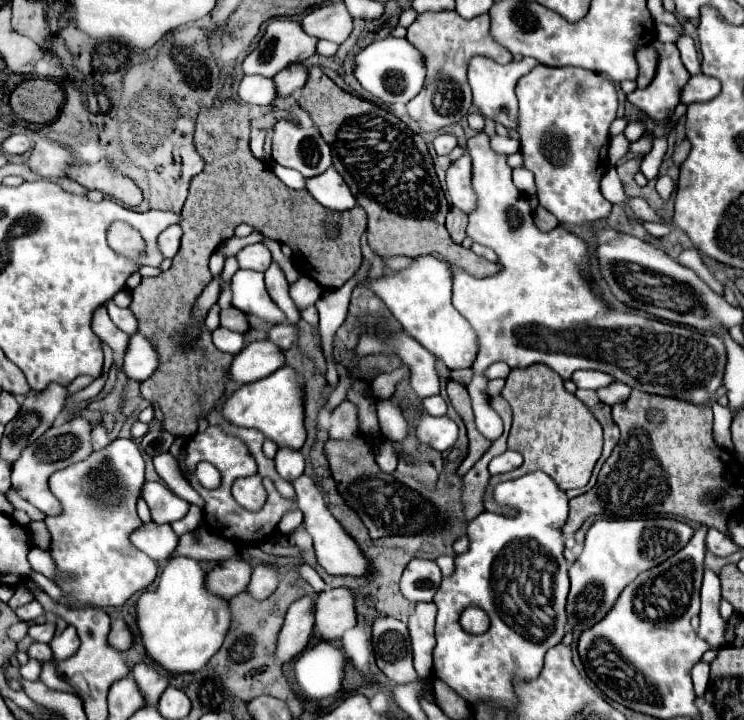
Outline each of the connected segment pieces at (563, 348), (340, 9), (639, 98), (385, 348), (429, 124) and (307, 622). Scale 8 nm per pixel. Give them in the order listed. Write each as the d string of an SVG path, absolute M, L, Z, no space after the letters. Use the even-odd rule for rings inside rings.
M479 132L479 136L473 136L469 138L467 142L467 150L473 158L473 190L477 192L477 198L479 198L479 204L477 204L477 210L473 214L469 214L469 226L467 226L467 234L473 238L473 242L481 242L485 246L489 246L497 256L499 256L499 266L501 270L489 278L473 278L471 274L467 274L465 270L457 268L455 264L449 264L449 270L453 274L453 298L455 298L455 308L459 312L463 312L463 316L471 322L473 330L477 332L479 336L479 356L475 360L475 364L472 365L472 369L475 370L475 376L473 376L467 389L471 397L472 407L475 416L475 423L478 430L487 439L493 441L497 439L503 432L503 422L498 414L488 414L488 394L487 384L488 379L484 376L483 370L493 364L493 362L507 362L511 368L527 368L531 364L545 364L549 366L551 370L555 370L563 380L569 380L571 374L579 368L589 368L589 370L601 370L605 374L611 374L615 380L619 382L625 382L629 384L631 388L637 388L641 392L649 392L649 394L659 394L659 396L671 396L671 398L679 398L679 400L685 400L685 402L691 402L691 404L697 404L697 406L709 406L711 398L715 396L715 392L719 390L719 386L723 384L723 374L725 374L725 344L723 340L719 340L715 334L703 334L701 330L695 330L695 328L689 328L689 326L683 326L683 324L669 324L669 322L663 322L663 320L655 320L655 318L647 318L643 314L637 314L637 312L609 312L607 304L603 302L601 296L597 296L591 286L587 284L585 280L585 272L589 270L589 246L579 238L575 236L573 232L557 226L555 230L551 232L541 232L535 222L533 222L533 212L531 212L531 206L529 206L529 200L523 192L519 192L515 188L515 184L511 182L511 166L507 164L507 154L499 154L491 148L489 144L489 136Z
M337 2L337 4L325 4L311 10L309 14L303 16L301 24L305 32L341 44L349 38L353 30L353 16L349 14L343 2Z
M655 42L655 48L659 50L657 76L647 90L635 90L627 94L627 100L651 120L661 122L673 116L673 110L681 98L681 90L689 82L691 74L681 64L675 44Z
M405 332L393 334L389 338L377 338L377 336L365 334L355 348L355 358L359 359L373 352L385 352L385 354L395 352L397 356L401 356L401 360L409 366L413 374L411 386L419 398L439 394L439 376L435 370L435 356L429 354L417 340L413 340Z
M425 12L419 14L417 20L407 28L407 40L421 50L427 64L425 88L407 104L409 116L419 124L421 130L437 132L467 116L467 110L471 106L471 88L467 86L469 58L481 54L499 64L507 64L513 60L513 54L499 42L495 42L489 30L489 14L465 20L457 12Z
M317 594L303 596L287 610L285 624L279 632L279 644L277 644L277 660L281 660L281 664L289 662L291 658L295 658L305 650L315 626L315 618L313 618L315 596Z

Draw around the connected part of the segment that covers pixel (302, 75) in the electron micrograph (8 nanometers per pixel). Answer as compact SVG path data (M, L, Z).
M301 62L299 64L291 64L289 68L283 68L273 78L275 84L277 84L279 96L289 96L295 88L303 88L305 82L307 82L307 76L309 76L309 68L303 66Z

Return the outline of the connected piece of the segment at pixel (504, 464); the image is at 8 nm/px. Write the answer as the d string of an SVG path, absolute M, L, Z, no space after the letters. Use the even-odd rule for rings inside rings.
M507 450L505 454L493 458L489 462L489 474L501 474L501 472L509 472L509 470L515 470L523 464L523 456L517 454L517 452L511 452Z

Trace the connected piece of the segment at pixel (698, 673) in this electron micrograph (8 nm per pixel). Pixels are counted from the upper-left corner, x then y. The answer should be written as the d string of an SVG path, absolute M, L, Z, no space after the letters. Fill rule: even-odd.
M701 660L693 666L693 684L695 684L695 694L697 696L701 696L705 692L707 682L709 682L709 664Z

